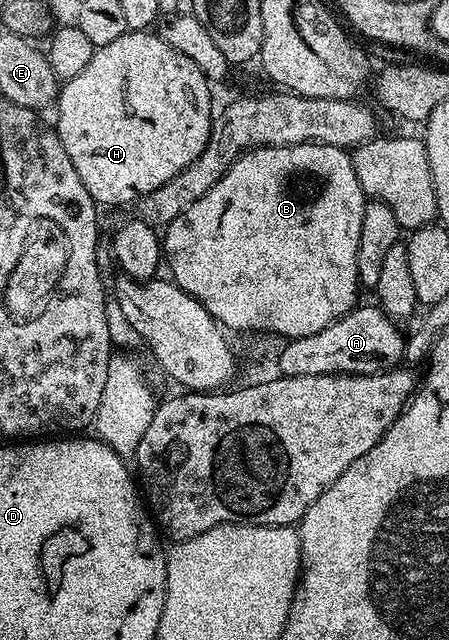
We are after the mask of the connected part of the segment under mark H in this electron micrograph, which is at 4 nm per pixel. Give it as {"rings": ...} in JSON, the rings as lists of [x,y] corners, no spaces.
{"rings":[[[127,30],[118,40],[97,46],[90,56],[90,64],[61,85],[55,103],[54,129],[60,138],[70,164],[74,164],[86,192],[101,207],[124,206],[137,198],[154,192],[170,176],[178,176],[206,146],[210,136],[214,109],[212,94],[206,76],[178,48],[170,48],[166,40],[152,30]]]}

